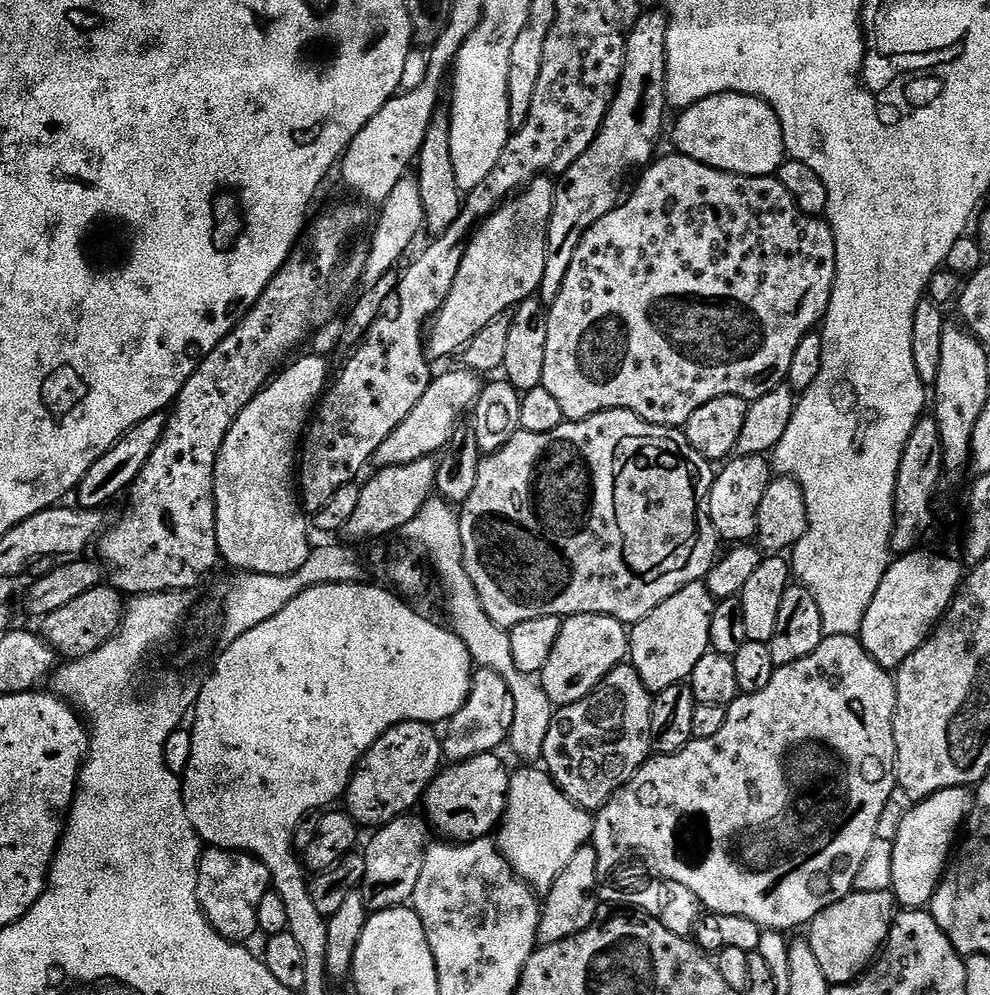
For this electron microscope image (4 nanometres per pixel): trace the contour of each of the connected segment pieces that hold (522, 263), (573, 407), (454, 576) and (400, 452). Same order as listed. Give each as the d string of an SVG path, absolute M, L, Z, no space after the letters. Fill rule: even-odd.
M539 175L525 184L511 198L503 201L496 211L475 229L474 235L467 242L461 269L450 290L450 298L441 306L430 324L426 336L426 348L433 357L455 357L486 322L505 315L523 300L535 297L540 291L542 274L546 270L546 246L548 245L548 227L554 210L556 185L547 175Z
M661 155L659 158L653 159L652 163L639 173L639 176L641 175L640 181L637 182L636 189L629 194L628 201L626 201L626 196L623 202L617 203L614 210L610 210L610 214L606 214L606 218L598 218L598 222L594 222L594 226L590 226L590 230L586 230L586 234L582 234L582 242L578 242L578 250L574 250L574 258L570 262L570 270L566 270L566 279L562 282L562 290L558 292L558 298L548 308L546 363L542 365L542 387L550 390L550 394L554 394L555 400L558 401L558 406L562 406L562 414L565 421L585 420L599 412L625 408L627 412L638 414L651 424L657 424L663 428L683 429L684 424L690 418L690 414L694 414L694 410L698 410L698 406L706 406L706 402L710 402L714 398L741 396L743 400L749 402L762 398L766 394L770 394L770 390L781 387L788 380L790 366L798 359L799 352L796 351L799 350L800 343L807 338L808 331L815 324L817 327L823 321L824 315L828 312L834 278L836 277L836 239L832 233L832 227L828 225L827 219L819 216L807 216L794 202L794 198L790 198L790 190L786 190L786 186L782 186L782 182L776 176L739 176L733 172L723 172L717 168L711 168L702 162L691 160L688 156L671 155L664 157Z
M433 498L426 502L424 506L422 506L422 510L418 510L418 514L413 518L411 522L408 523L406 529L406 535L409 536L412 540L417 540L418 543L421 544L419 547L423 549L425 553L426 551L432 555L432 564L431 567L434 569L436 567L436 572L440 575L440 580L444 583L444 592L448 595L448 620L447 623L450 625L453 632L456 633L457 636L462 638L462 642L467 646L469 654L472 656L473 665L489 668L490 670L494 670L498 674L502 674L502 678L506 678L506 686L510 690L510 694L514 698L514 726L512 727L512 734L510 737L510 749L512 748L512 752L516 756L521 756L524 760L536 760L539 761L541 757L544 755L544 743L546 742L546 730L550 730L550 722L552 721L552 714L554 711L554 706L550 702L550 698L546 698L546 694L544 693L543 688L540 687L539 683L536 683L533 679L529 678L529 675L524 672L519 672L517 668L514 666L514 654L510 654L510 638L508 637L509 629L503 628L502 626L498 626L493 622L490 618L490 614L486 614L486 610L482 606L482 602L478 598L478 590L474 590L474 582L470 582L470 578L466 574L466 570L464 569L464 551L462 550L462 534L460 533L460 517L458 515L457 509L453 507L453 505L449 504L447 500L441 500L439 498Z
M459 370L460 372L444 372L435 377L432 385L422 394L418 406L406 414L406 422L378 446L374 457L375 463L380 468L389 468L390 466L402 466L410 462L418 462L427 456L435 457L448 447L450 438L454 430L465 419L466 413L475 405L476 400L480 397L482 380L475 372Z

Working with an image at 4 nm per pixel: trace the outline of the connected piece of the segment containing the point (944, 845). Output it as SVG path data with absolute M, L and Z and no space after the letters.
M971 787L947 788L935 792L925 800L913 803L912 809L901 818L900 825L896 828L896 841L892 844L890 885L895 903L901 909L920 910L931 905L932 895L935 894L936 887L940 885L940 880L949 867L954 845L972 812L973 803L974 792Z

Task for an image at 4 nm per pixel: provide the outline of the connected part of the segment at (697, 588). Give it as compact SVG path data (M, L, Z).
M704 582L687 584L678 594L666 598L662 606L650 610L630 628L630 662L638 670L648 691L658 694L691 677L698 658L710 651L710 622L714 599Z

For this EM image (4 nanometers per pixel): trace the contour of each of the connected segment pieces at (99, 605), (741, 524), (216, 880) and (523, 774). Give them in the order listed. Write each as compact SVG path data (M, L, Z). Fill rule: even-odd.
M101 586L74 598L67 606L54 610L54 614L43 617L42 635L53 650L65 661L81 660L98 650L110 638L114 638L124 621L126 600L111 586Z
M736 454L721 468L724 469L715 473L708 495L708 513L716 535L721 541L751 541L756 534L756 515L758 506L762 506L762 494L766 494L766 486L774 479L773 465L764 456Z
M209 847L200 858L198 898L212 928L233 942L248 942L258 932L258 902L272 888L270 870L251 852Z
M543 767L520 768L517 772L515 769L511 777L508 808L504 811L503 821L498 828L498 847L520 879L526 881L537 893L546 894L554 886L562 870L566 870L566 866L570 866L577 854L591 841L594 816L566 798L564 791Z

